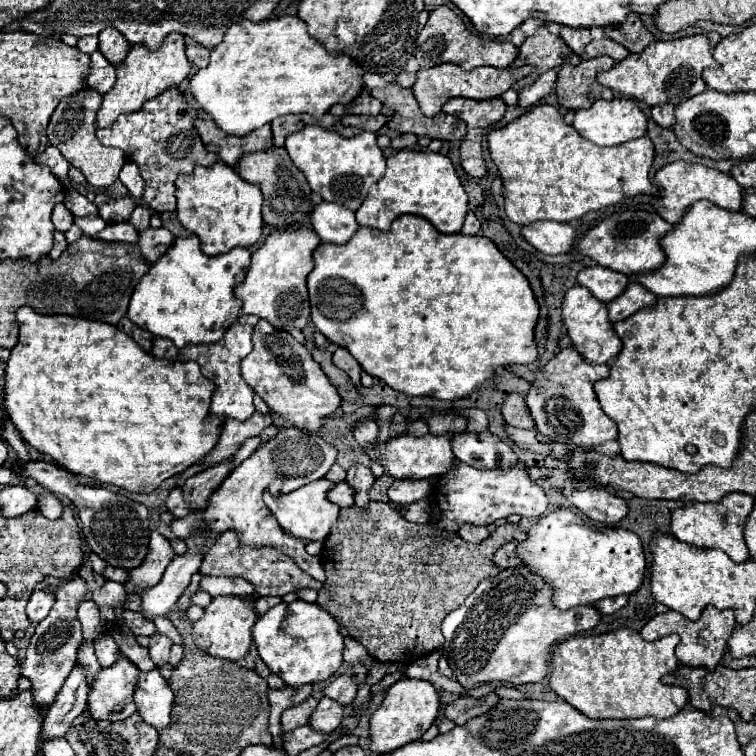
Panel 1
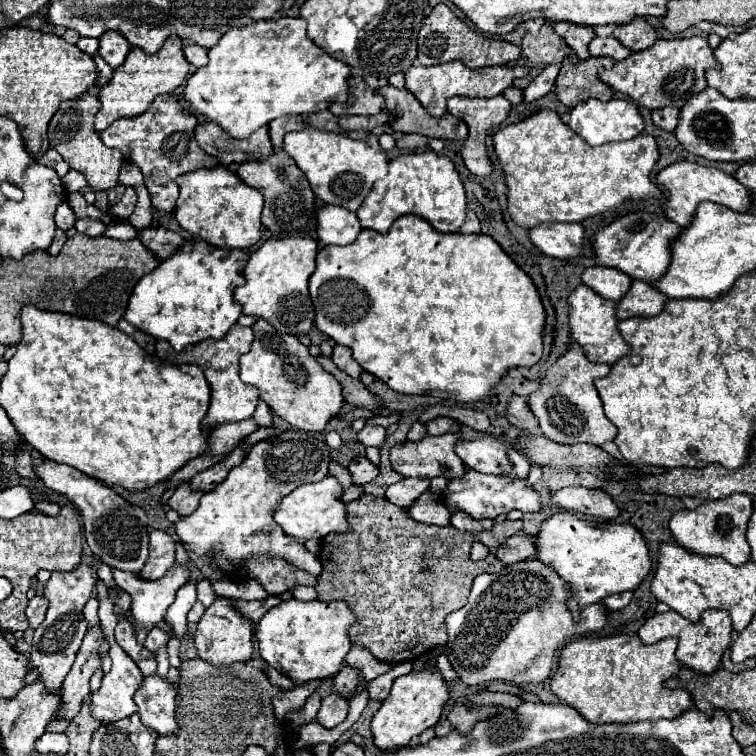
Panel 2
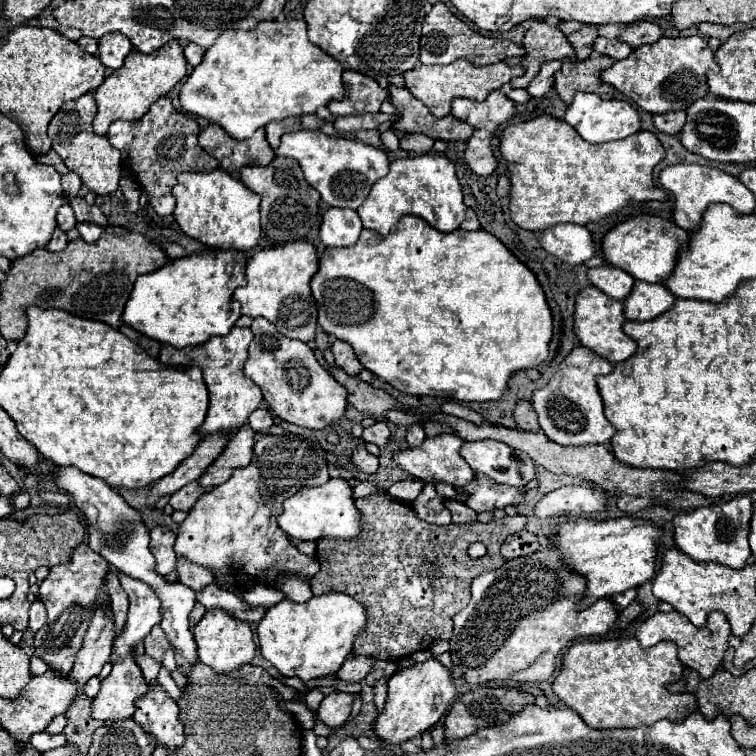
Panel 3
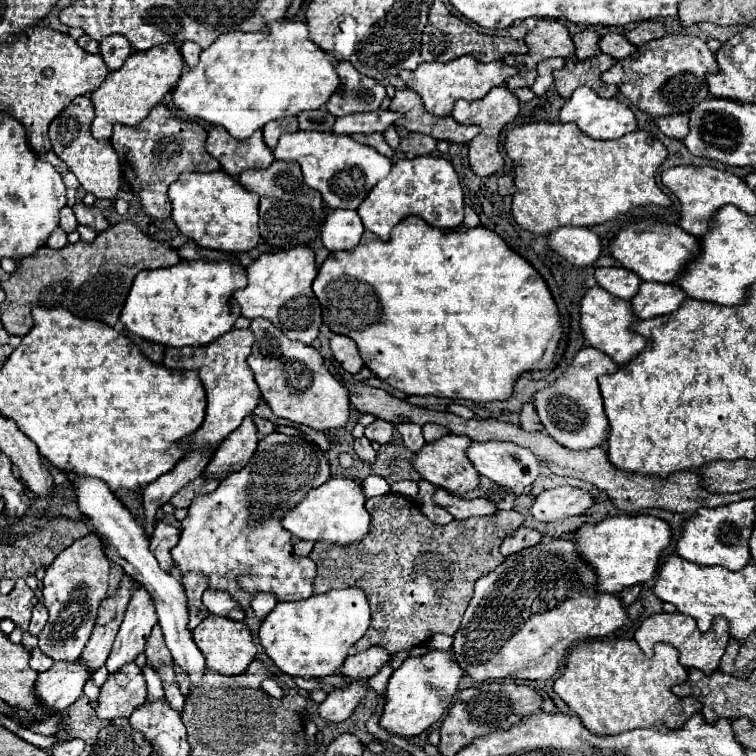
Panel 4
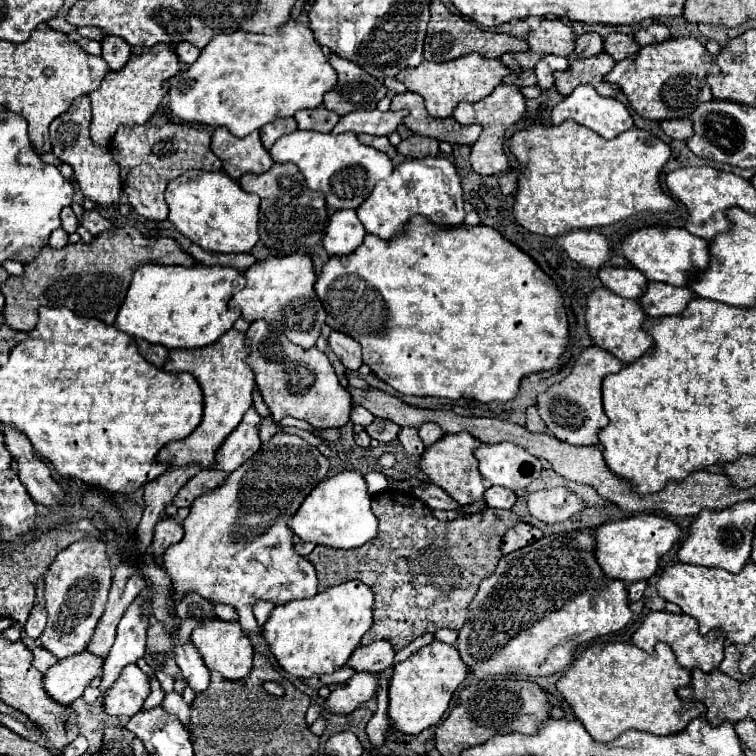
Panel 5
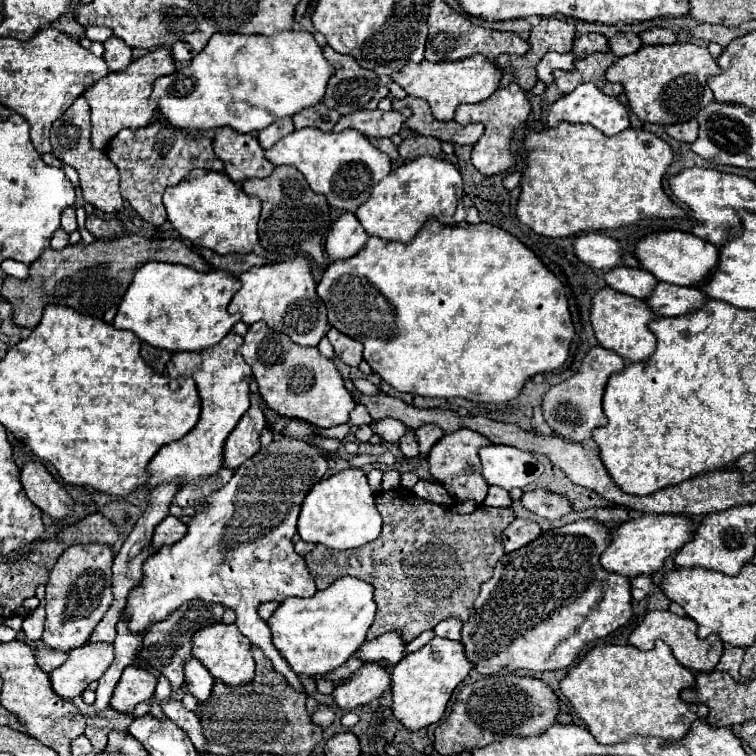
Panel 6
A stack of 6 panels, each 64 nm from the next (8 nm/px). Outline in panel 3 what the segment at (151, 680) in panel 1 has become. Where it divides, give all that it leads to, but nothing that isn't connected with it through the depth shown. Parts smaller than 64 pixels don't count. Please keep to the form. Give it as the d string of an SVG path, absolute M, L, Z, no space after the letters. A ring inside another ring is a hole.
M160 686L148 690L148 694L138 700L132 720L168 750L180 748L186 740L184 726L178 720L178 706Z

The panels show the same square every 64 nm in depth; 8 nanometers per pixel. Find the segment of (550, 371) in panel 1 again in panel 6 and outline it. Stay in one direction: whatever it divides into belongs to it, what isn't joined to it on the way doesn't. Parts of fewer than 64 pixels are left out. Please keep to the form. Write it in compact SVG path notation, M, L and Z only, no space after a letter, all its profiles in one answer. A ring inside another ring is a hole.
M596 346L586 354L580 370L574 376L552 386L544 394L542 410L544 410L544 418L550 424L550 428L554 430L554 434L572 436L576 442L592 438L592 430L606 424L606 416L602 410L602 396L604 396L604 388L608 384L608 378L612 374L620 372L624 366L626 366L624 360L616 352Z

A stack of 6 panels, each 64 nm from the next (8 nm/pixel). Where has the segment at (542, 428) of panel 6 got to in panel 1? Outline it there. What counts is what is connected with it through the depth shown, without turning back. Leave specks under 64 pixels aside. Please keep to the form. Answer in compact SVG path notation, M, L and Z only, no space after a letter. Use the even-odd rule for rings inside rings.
M510 394L506 398L506 402L502 404L502 416L504 416L508 426L536 430L536 424L534 424L534 420L530 416L530 410L528 410L526 400L524 400L522 394Z

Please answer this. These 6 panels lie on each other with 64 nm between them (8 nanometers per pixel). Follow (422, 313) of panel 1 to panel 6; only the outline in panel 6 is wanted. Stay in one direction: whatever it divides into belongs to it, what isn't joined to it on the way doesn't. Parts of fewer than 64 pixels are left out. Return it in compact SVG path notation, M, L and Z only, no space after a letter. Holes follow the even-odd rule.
M432 218L424 222L424 228L420 228L412 244L396 244L396 242L386 242L380 238L368 238L368 244L356 256L348 260L332 262L326 268L322 280L318 282L318 296L324 300L328 308L330 326L334 326L336 330L364 344L364 360L370 364L372 372L382 376L382 380L394 386L398 392L412 392L412 394L430 396L430 398L460 396L472 402L506 404L520 394L528 378L542 374L542 372L558 370L566 362L570 354L570 344L574 338L574 324L572 324L572 316L568 310L568 298L566 298L564 284L516 236L488 222L478 222L478 224L462 222L456 226L446 226L446 224L440 224L436 218Z

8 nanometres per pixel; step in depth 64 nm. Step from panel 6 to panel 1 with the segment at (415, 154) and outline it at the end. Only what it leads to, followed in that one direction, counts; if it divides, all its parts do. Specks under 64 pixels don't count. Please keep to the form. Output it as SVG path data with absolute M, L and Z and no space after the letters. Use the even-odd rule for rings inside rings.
M400 134L392 138L392 148L404 150L404 148L418 148L418 136L414 134Z

